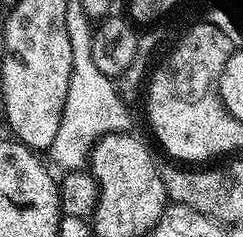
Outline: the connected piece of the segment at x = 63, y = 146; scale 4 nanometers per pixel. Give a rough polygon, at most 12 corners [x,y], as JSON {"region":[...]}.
{"region":[[91,53],[72,54],[50,156],[80,169],[101,135],[125,130],[124,103]]}

